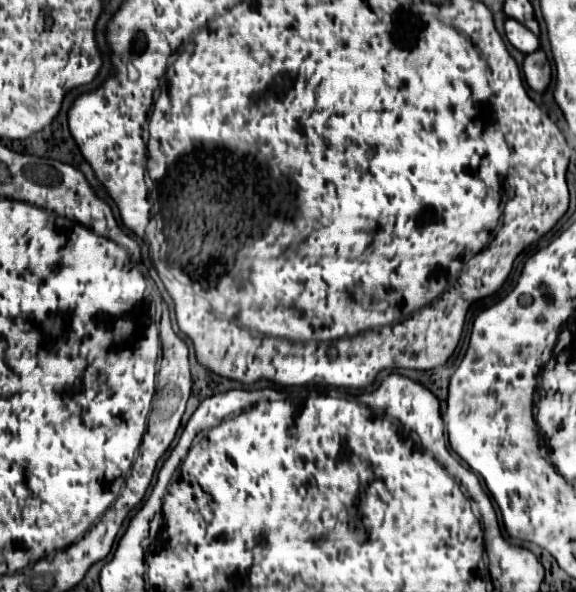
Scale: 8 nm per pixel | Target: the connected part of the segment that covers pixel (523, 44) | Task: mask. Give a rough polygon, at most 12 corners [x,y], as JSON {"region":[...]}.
{"region":[[514,19],[506,37],[524,55],[540,49],[540,39]]}

